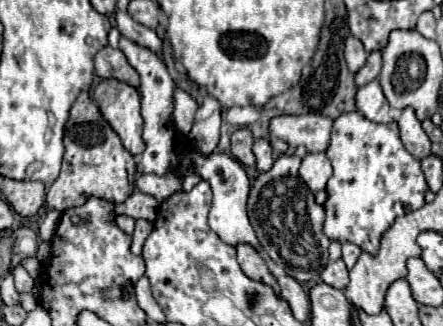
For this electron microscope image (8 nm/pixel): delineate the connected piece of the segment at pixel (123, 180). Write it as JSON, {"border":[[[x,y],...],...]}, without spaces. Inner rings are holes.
{"border":[[[85,90],[77,96],[75,104],[71,106],[63,144],[65,144],[65,158],[61,174],[45,192],[45,206],[49,210],[63,212],[71,206],[83,204],[89,196],[99,196],[115,204],[131,196],[133,182],[129,170],[133,170],[133,156],[129,154],[129,150],[125,150],[115,130],[109,126],[109,122],[105,122],[95,100]]]}

